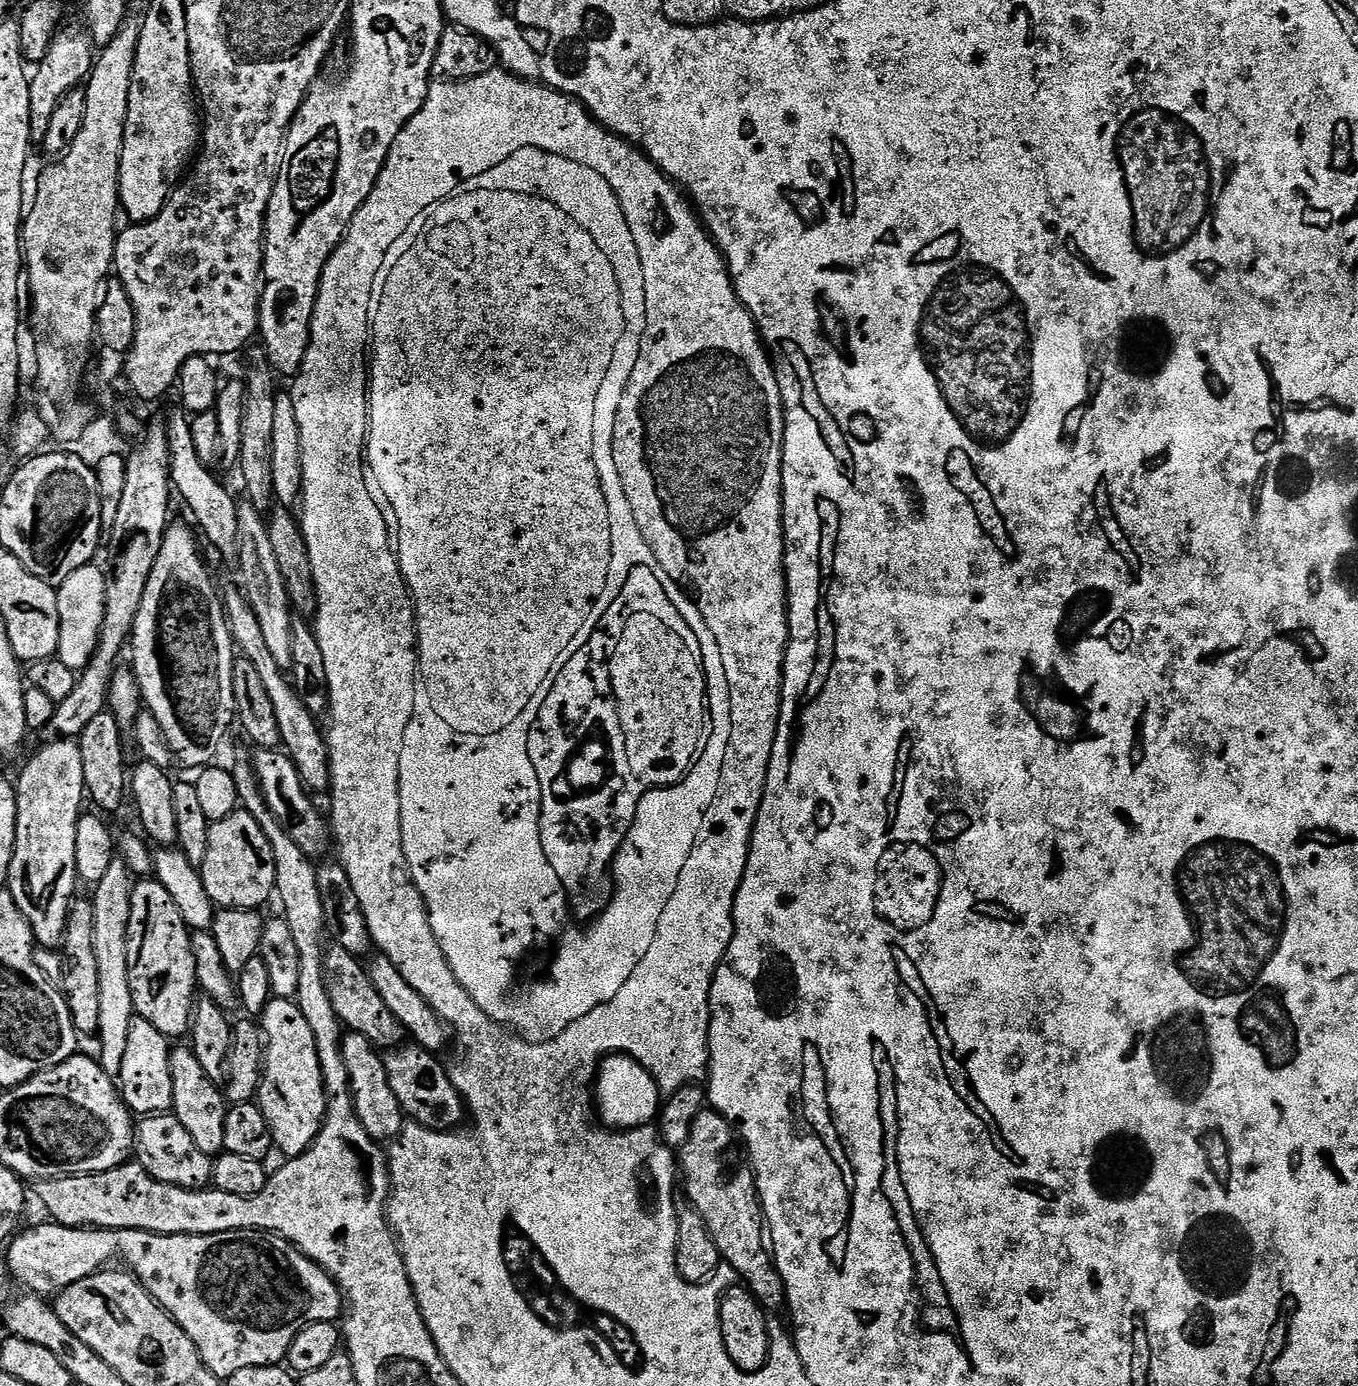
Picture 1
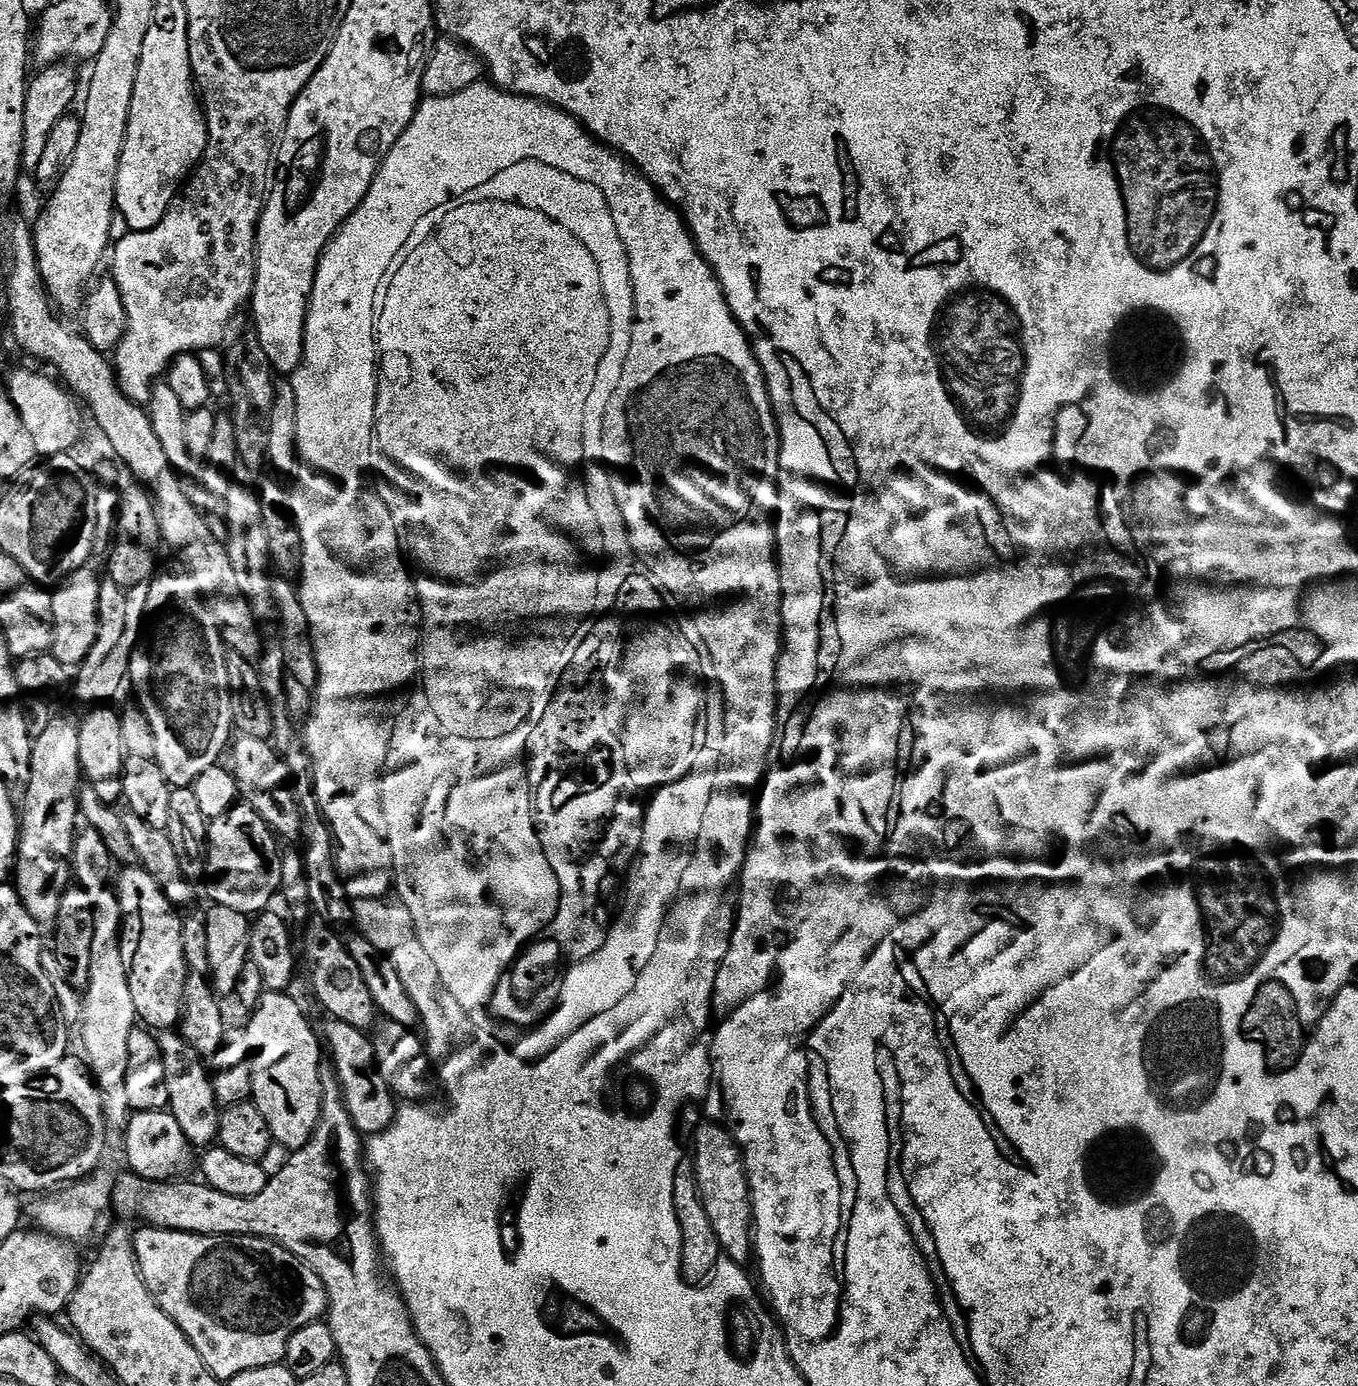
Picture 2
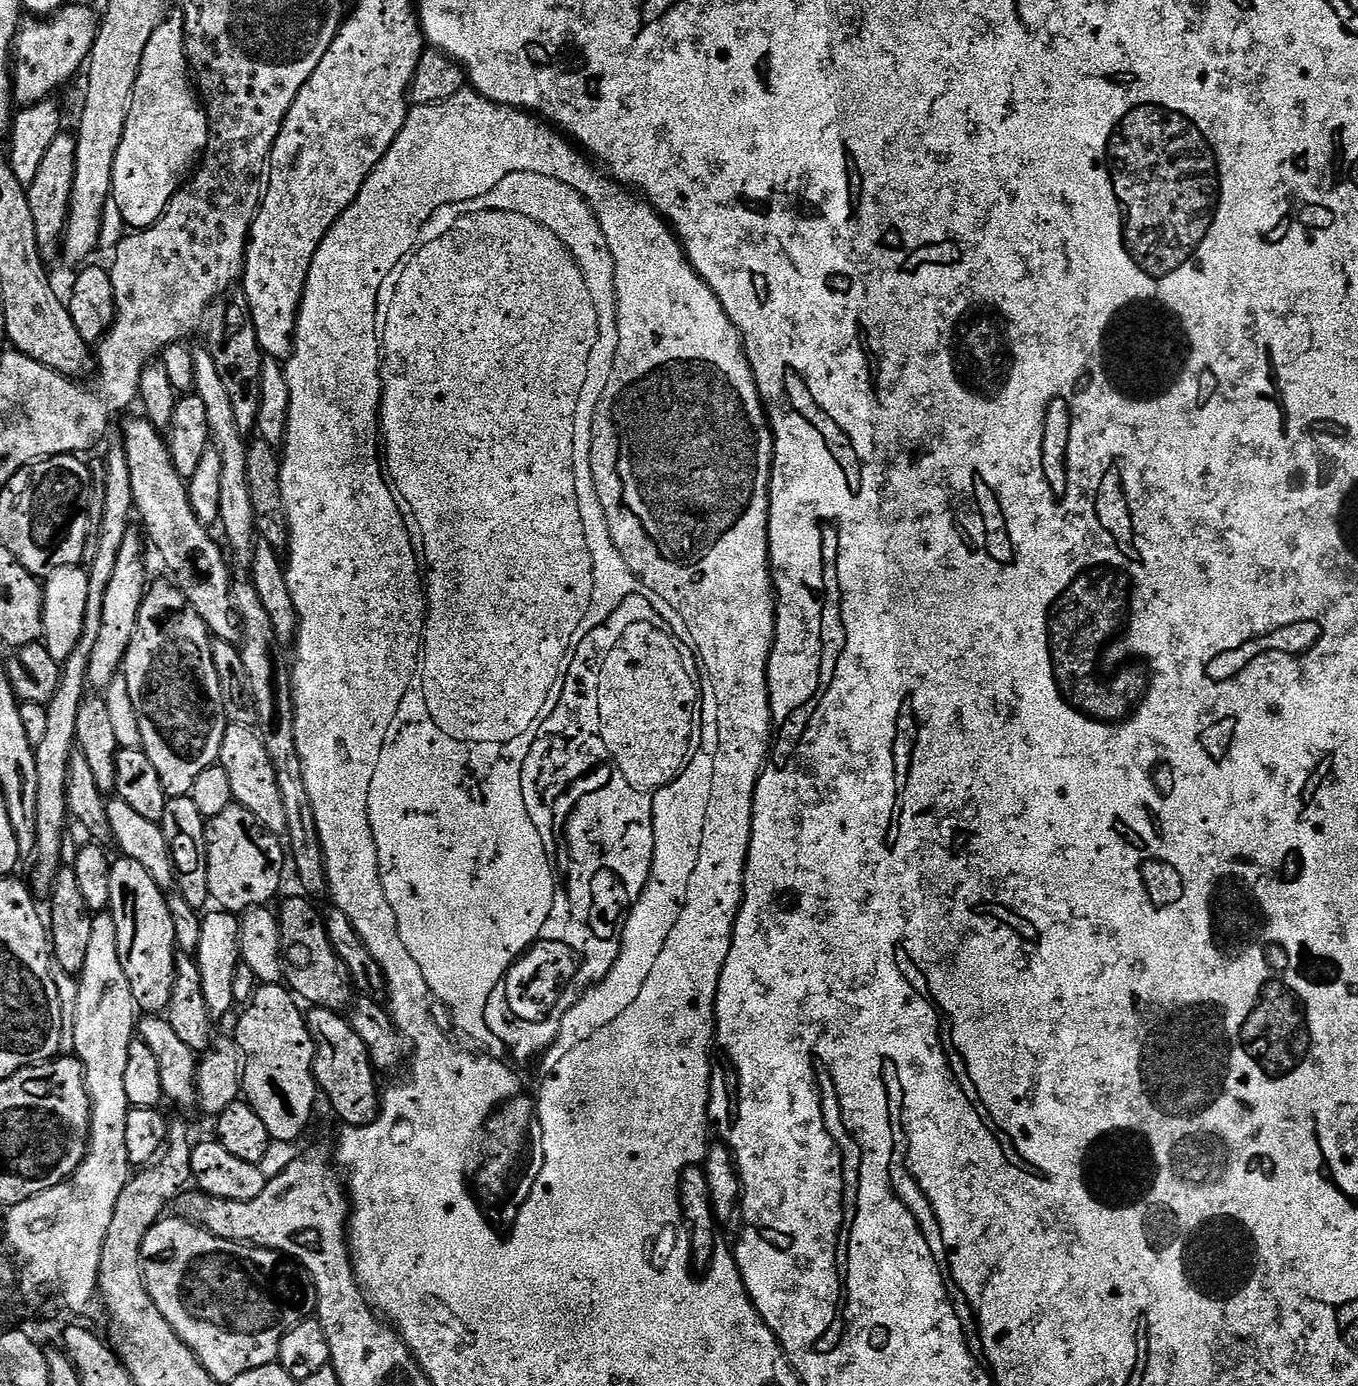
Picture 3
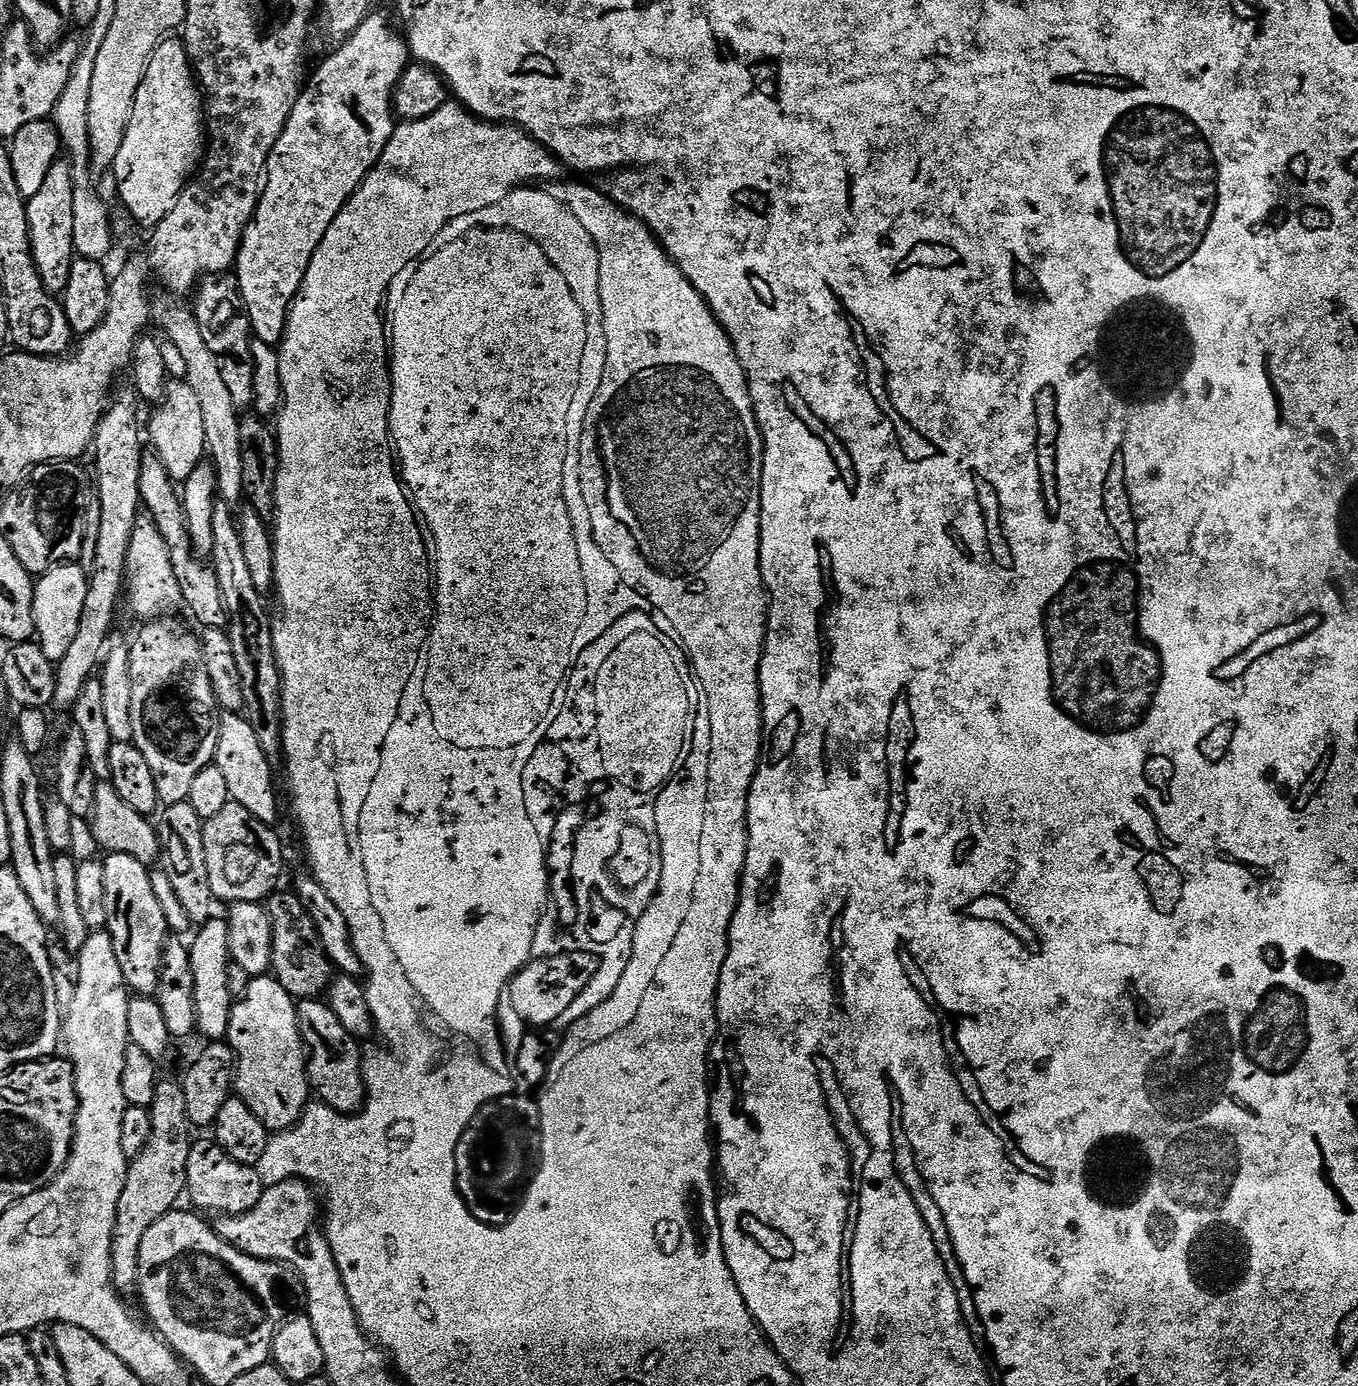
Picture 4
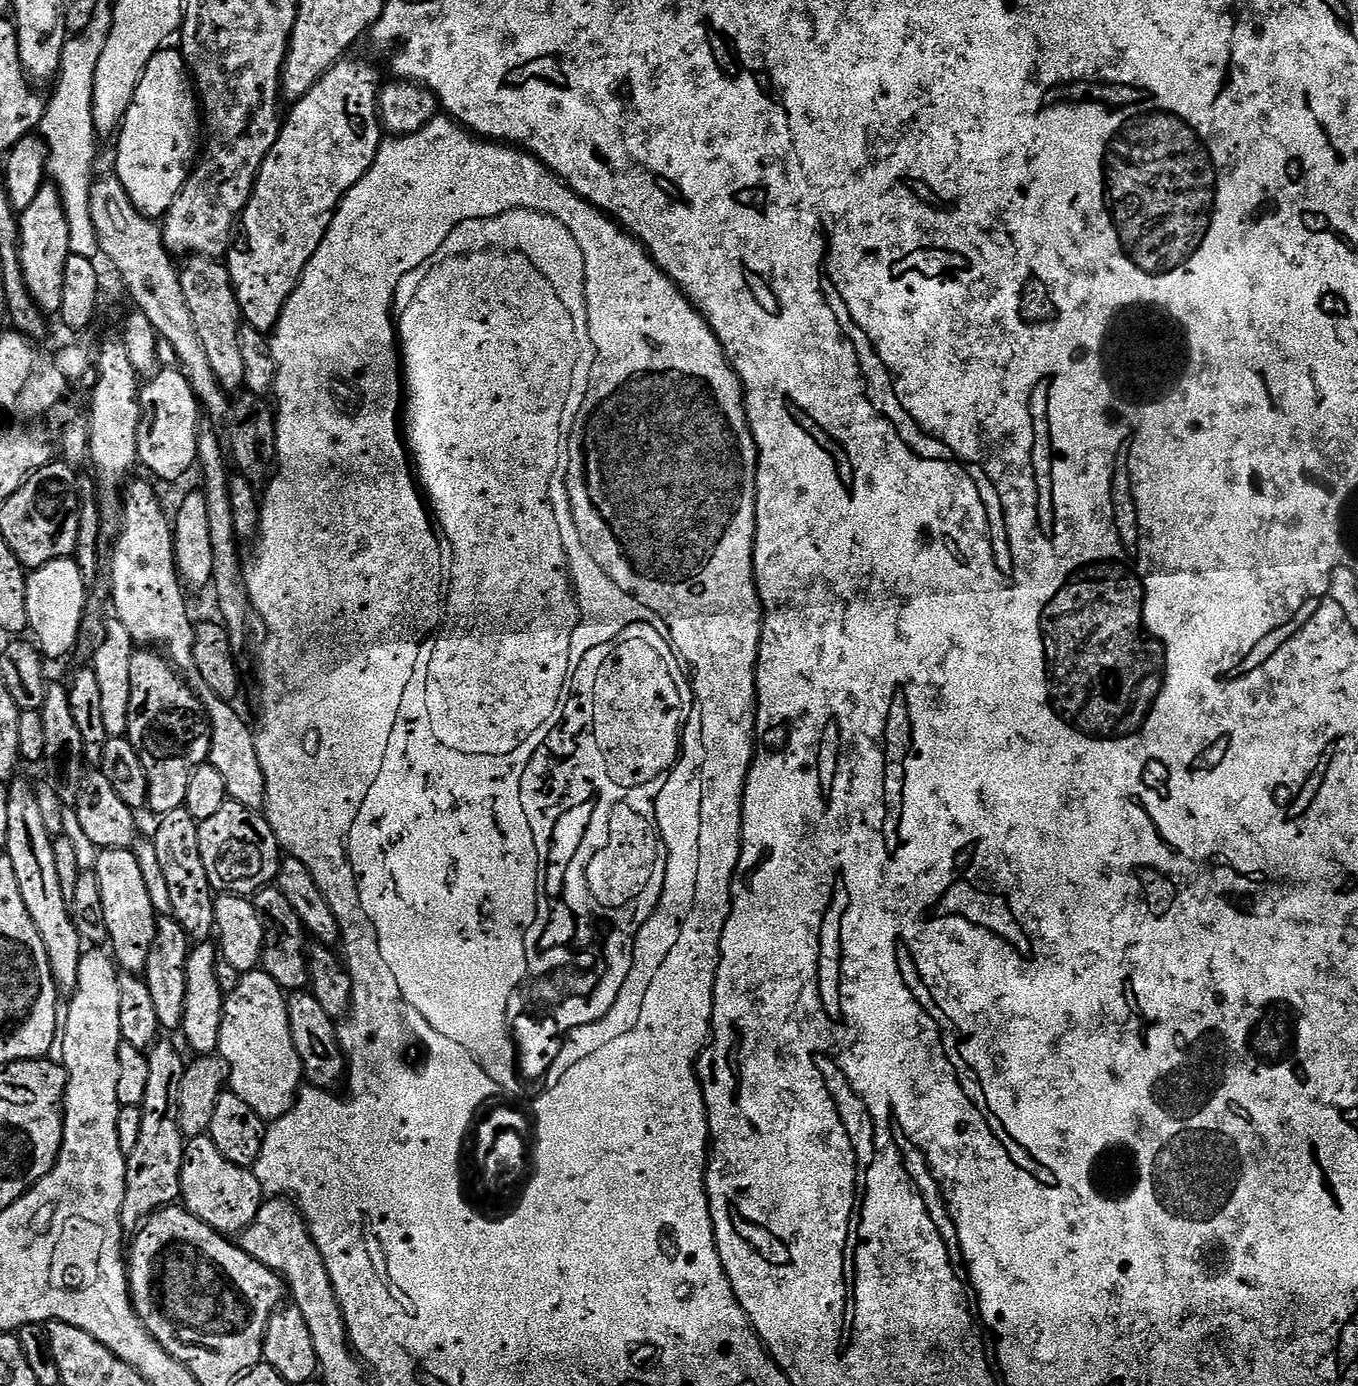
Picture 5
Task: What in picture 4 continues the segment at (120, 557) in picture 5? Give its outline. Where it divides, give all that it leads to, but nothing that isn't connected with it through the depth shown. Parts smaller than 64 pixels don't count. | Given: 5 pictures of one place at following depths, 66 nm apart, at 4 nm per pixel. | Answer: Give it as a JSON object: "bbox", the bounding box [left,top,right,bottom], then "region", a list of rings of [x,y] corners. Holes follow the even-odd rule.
{"bbox":[126,519,276,826],"region":[[[151,519],[139,521],[130,538],[130,550],[126,554],[126,606],[140,622],[152,622],[167,617],[177,607],[183,605],[182,590],[178,578],[174,578],[174,566],[170,562],[170,552],[162,534],[153,526]],[[224,712],[220,716],[218,730],[218,746],[214,763],[222,770],[222,778],[230,789],[230,801],[238,806],[246,806],[258,822],[269,826],[276,820],[276,784],[272,781],[274,766],[266,758],[258,734],[254,734],[254,726],[243,715],[234,712]]]}

